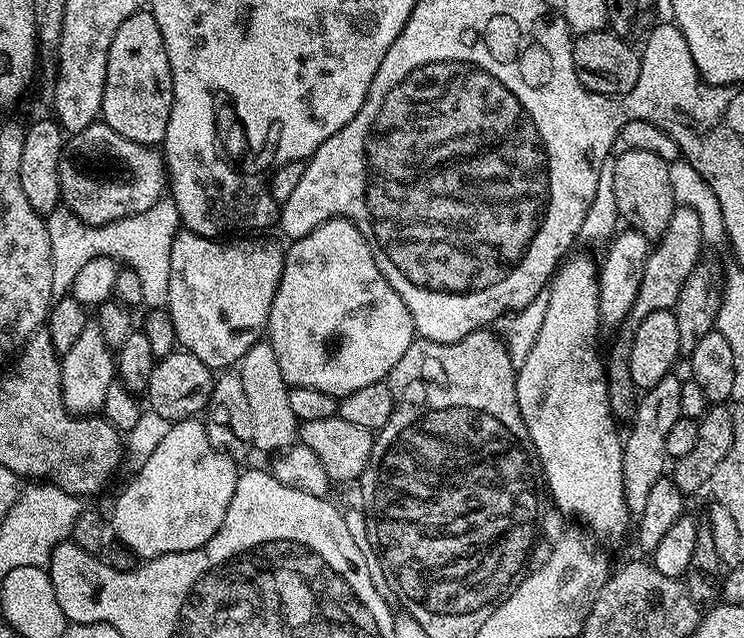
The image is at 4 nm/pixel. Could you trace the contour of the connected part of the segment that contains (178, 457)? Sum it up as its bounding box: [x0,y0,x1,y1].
[110,419,237,561]

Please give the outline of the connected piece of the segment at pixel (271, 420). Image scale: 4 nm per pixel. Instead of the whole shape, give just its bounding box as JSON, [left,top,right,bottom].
[238,342,298,454]

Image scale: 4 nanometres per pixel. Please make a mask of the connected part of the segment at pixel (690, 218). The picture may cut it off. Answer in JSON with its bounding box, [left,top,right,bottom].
[627,206,705,326]

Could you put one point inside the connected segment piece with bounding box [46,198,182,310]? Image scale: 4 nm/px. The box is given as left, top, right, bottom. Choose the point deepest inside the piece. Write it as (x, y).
(141, 242)

